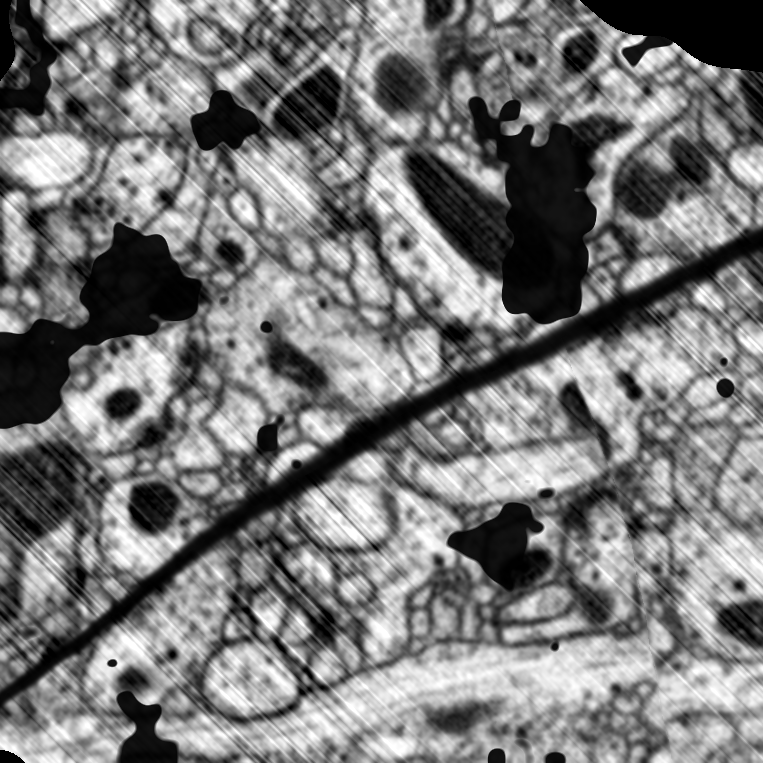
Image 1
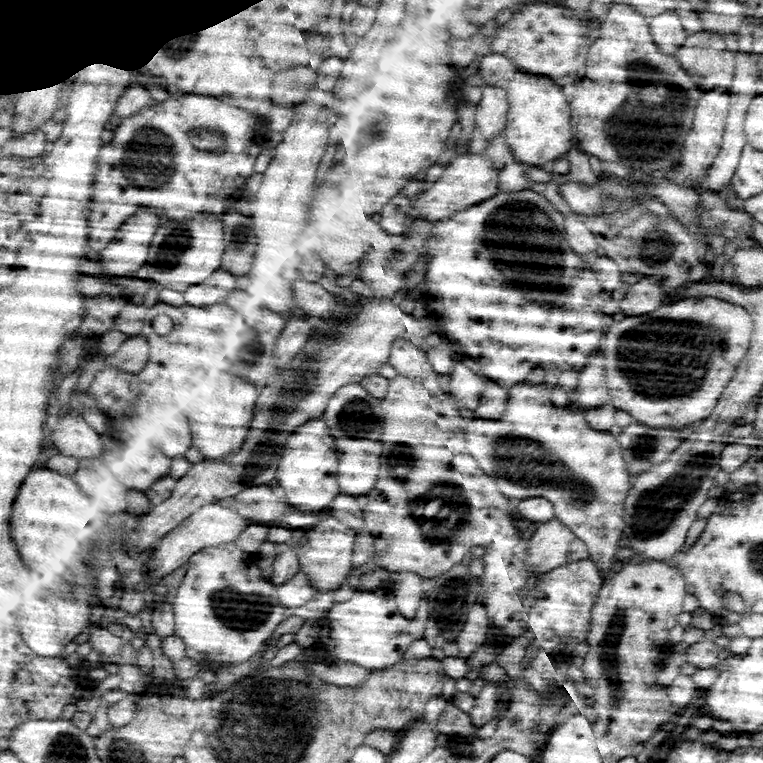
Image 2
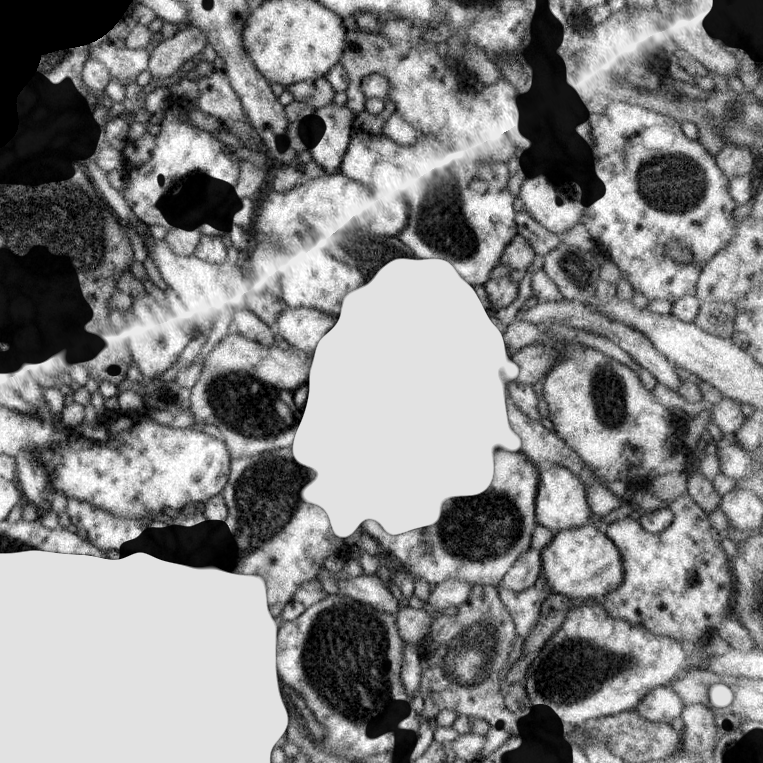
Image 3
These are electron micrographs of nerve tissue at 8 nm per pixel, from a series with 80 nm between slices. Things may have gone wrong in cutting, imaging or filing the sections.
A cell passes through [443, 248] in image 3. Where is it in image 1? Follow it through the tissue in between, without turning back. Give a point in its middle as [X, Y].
[428, 540]

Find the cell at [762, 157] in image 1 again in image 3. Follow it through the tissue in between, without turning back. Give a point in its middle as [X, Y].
[662, 705]

